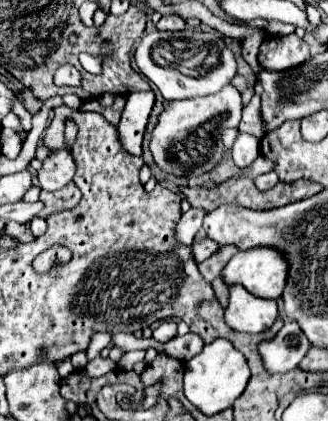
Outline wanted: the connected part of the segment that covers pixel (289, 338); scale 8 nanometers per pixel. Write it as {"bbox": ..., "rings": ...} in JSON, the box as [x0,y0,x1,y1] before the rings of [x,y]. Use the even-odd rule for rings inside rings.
{"bbox":[257,321,311,373],"rings":[[[287,321],[273,339],[261,341],[257,351],[267,373],[287,373],[301,363],[309,347],[311,343],[301,327],[295,321]]]}

